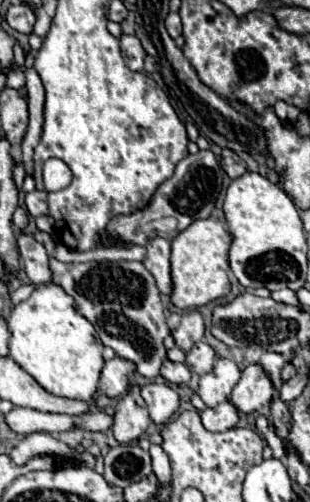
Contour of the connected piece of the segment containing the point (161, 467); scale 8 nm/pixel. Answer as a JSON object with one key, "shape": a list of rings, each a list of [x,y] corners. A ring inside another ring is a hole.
{"shape":[[[151,445],[149,453],[151,453],[151,459],[153,459],[153,471],[155,471],[157,479],[161,483],[169,483],[171,481],[171,463],[167,459],[167,453],[159,445]]]}

